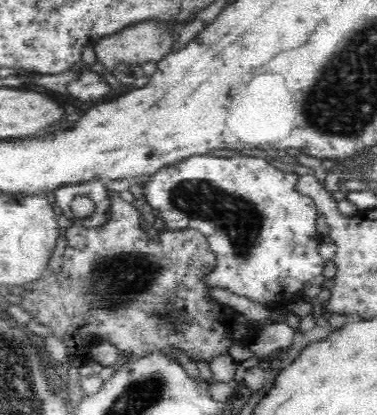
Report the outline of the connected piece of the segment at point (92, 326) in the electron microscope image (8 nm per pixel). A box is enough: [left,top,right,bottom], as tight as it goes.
[21,191,258,362]

